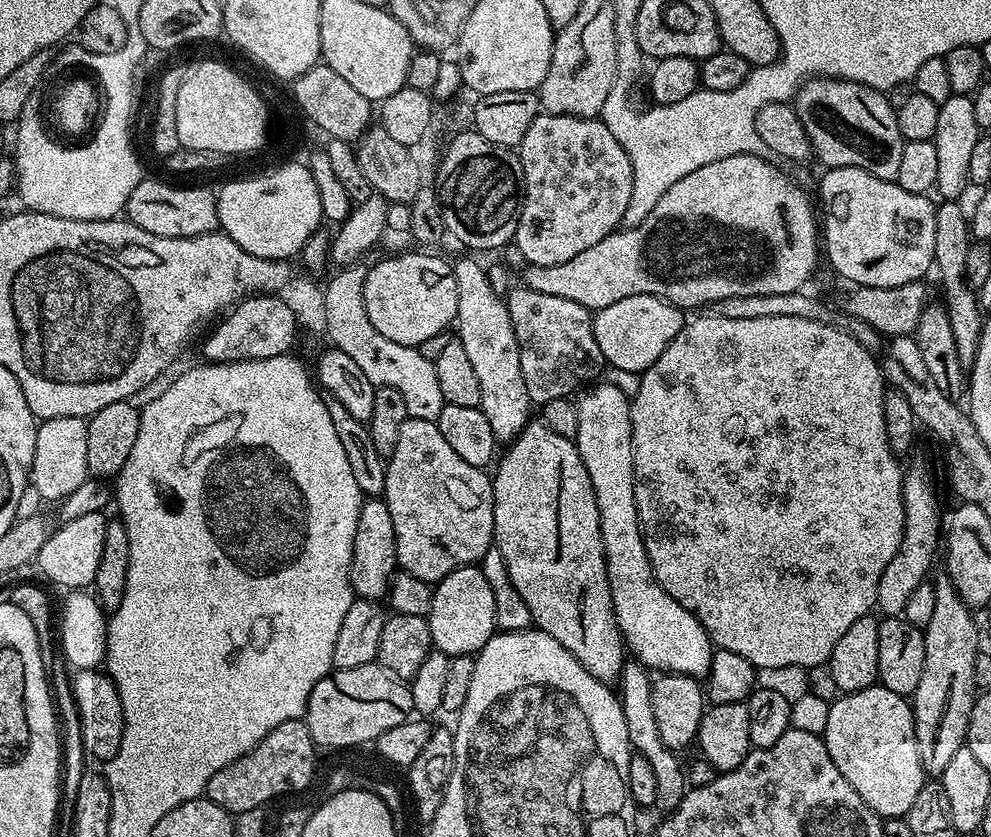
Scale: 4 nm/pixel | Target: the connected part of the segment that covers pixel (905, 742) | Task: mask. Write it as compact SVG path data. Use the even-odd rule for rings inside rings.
M879 682L871 684L866 690L837 695L829 703L829 718L822 739L842 778L846 778L846 782L858 790L858 798L862 798L872 812L881 818L907 817L914 798L918 798L918 790L922 790L926 783L926 773L922 758L918 758L912 705L905 697L894 694L894 690L886 690Z

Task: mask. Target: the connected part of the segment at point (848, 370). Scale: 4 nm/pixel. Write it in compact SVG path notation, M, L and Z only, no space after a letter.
M696 314L696 316L685 323L684 329L662 350L658 362L654 366L647 368L642 373L638 394L630 398L630 422L632 423L632 457L634 458L634 502L638 510L638 522L640 523L640 533L646 546L646 554L650 558L652 573L655 574L657 582L678 602L678 606L686 606L694 618L706 630L706 634L711 638L713 645L717 649L725 648L740 654L746 661L753 664L755 669L766 666L802 666L803 668L813 668L819 664L827 664L832 657L834 646L858 618L869 615L876 608L876 595L878 594L878 578L882 578L882 570L890 566L890 558L898 554L898 546L902 546L902 534L904 533L904 499L902 490L904 489L905 469L900 468L898 456L892 452L890 442L886 436L886 421L883 418L883 396L886 389L886 381L882 371L882 364L874 357L873 349L862 346L850 334L846 334L844 329L836 328L832 324L822 322L810 322L806 318L718 318L707 314Z

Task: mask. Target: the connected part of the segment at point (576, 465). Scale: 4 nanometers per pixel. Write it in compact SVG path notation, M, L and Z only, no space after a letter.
M536 418L526 425L516 439L499 457L492 476L494 498L494 546L510 570L510 582L526 601L532 615L532 623L539 631L550 634L554 642L562 642L587 672L598 682L612 686L619 681L626 663L624 636L616 621L610 598L606 558L602 546L602 530L598 504L586 474L586 466L576 449L573 438L554 434L543 419Z

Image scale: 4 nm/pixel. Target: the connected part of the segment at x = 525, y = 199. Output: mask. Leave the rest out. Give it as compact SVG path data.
M541 114L530 122L518 149L522 203L514 237L528 264L558 266L621 227L634 176L618 140L598 118Z

